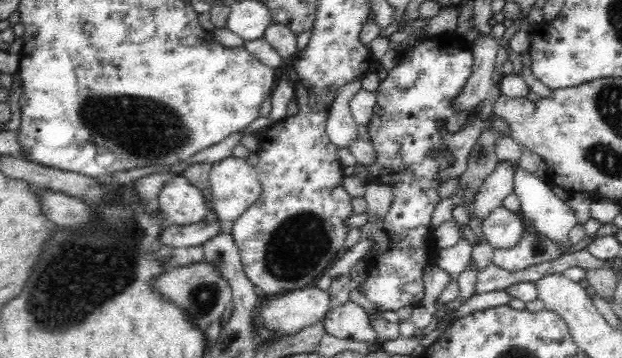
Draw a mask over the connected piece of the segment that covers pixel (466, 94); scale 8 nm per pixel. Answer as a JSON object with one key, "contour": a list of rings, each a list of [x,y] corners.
{"contour":[[[492,37],[479,39],[470,46],[474,57],[473,73],[469,75],[459,96],[453,100],[455,111],[471,114],[493,88],[493,74],[499,42]]]}

